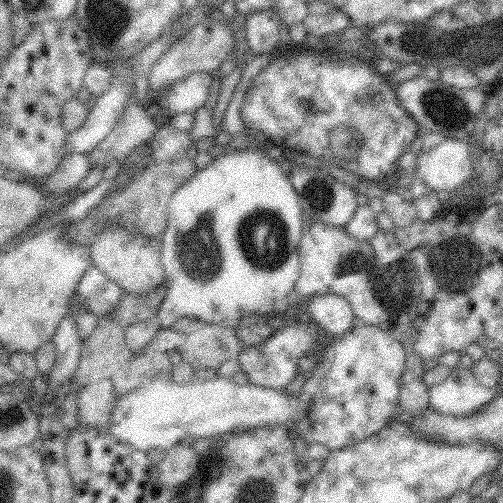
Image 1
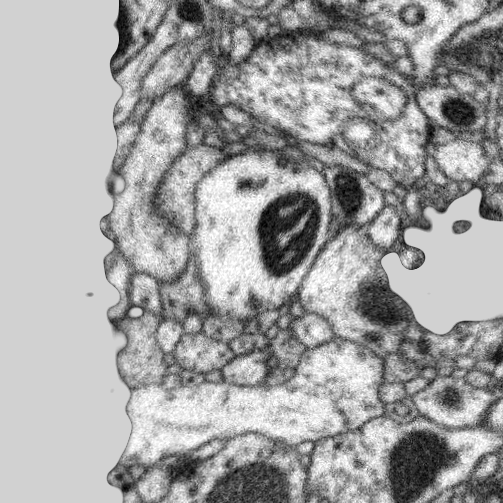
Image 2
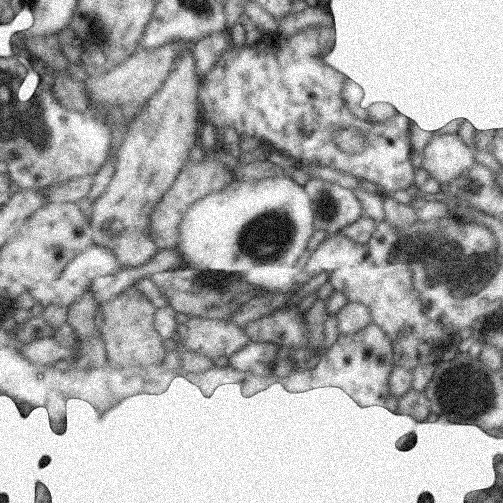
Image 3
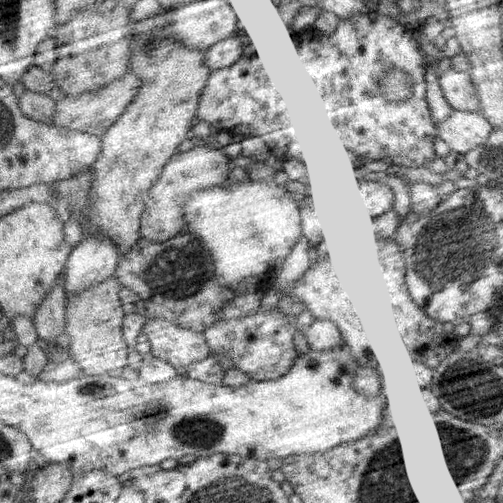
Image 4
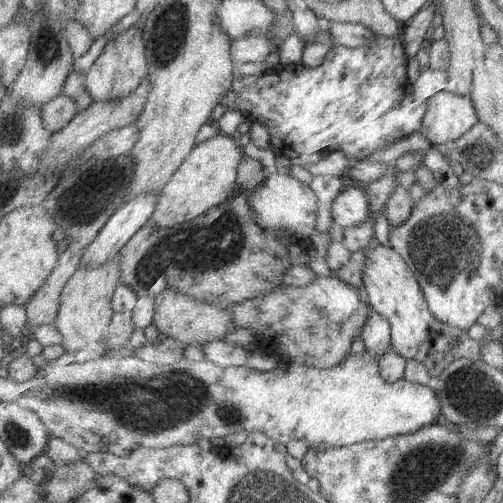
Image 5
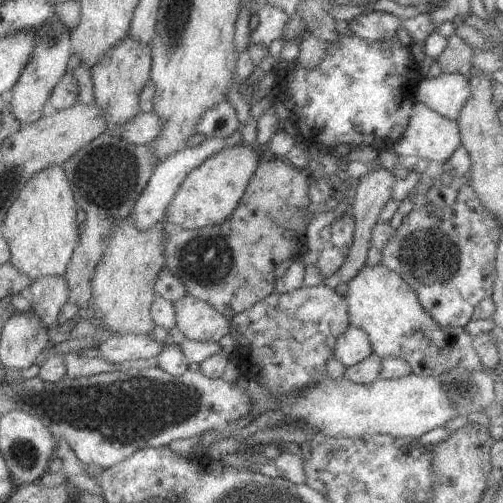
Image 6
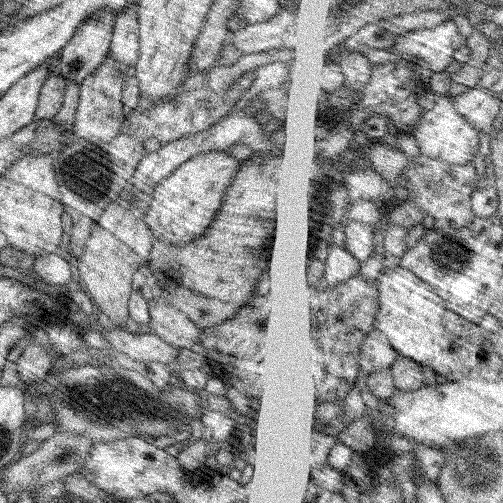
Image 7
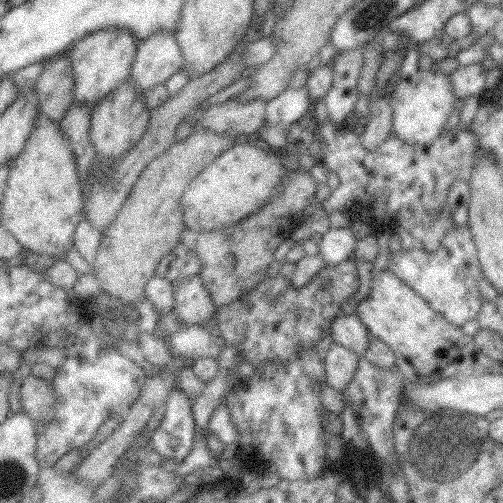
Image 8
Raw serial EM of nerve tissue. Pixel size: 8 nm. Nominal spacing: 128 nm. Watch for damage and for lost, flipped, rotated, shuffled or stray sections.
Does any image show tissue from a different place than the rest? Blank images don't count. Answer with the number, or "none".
none

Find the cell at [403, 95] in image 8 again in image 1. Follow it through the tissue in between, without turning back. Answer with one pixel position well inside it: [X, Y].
[444, 168]

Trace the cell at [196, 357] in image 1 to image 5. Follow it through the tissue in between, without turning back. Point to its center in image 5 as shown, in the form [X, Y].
[184, 320]

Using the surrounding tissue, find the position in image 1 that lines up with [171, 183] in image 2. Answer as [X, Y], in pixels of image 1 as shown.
[152, 189]

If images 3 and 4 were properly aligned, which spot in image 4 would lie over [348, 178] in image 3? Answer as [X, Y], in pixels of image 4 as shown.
[378, 166]

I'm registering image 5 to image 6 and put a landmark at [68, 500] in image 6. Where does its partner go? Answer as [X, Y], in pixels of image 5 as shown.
[67, 486]

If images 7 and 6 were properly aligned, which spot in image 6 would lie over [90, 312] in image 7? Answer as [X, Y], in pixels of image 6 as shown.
[103, 322]

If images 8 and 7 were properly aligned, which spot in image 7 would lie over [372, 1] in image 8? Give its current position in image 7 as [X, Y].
[384, 19]

